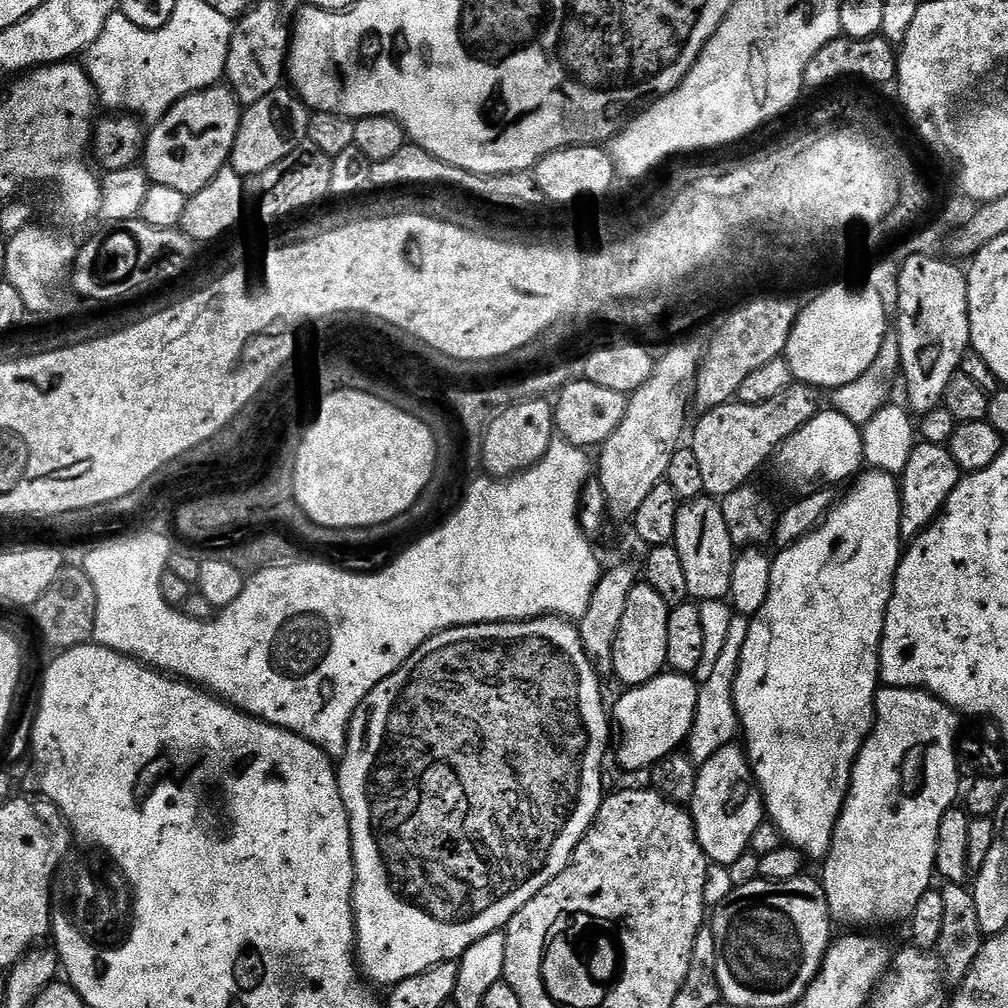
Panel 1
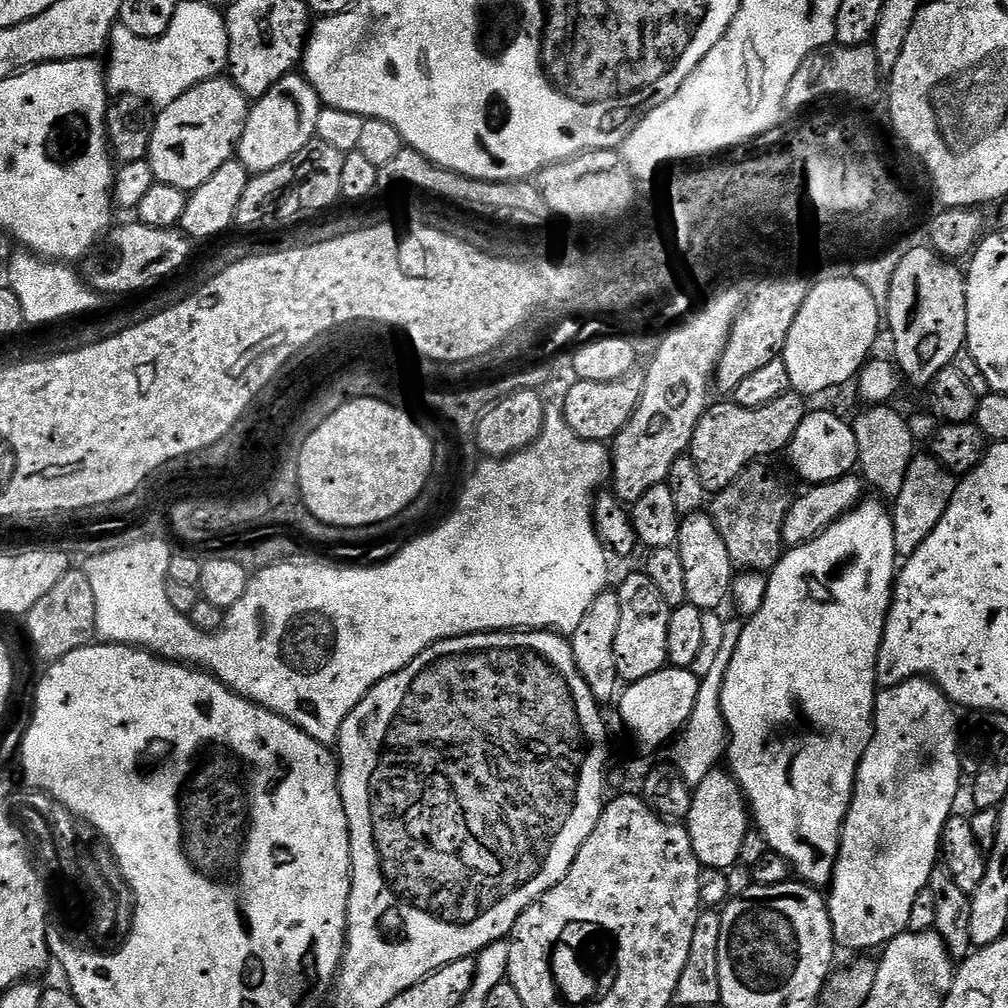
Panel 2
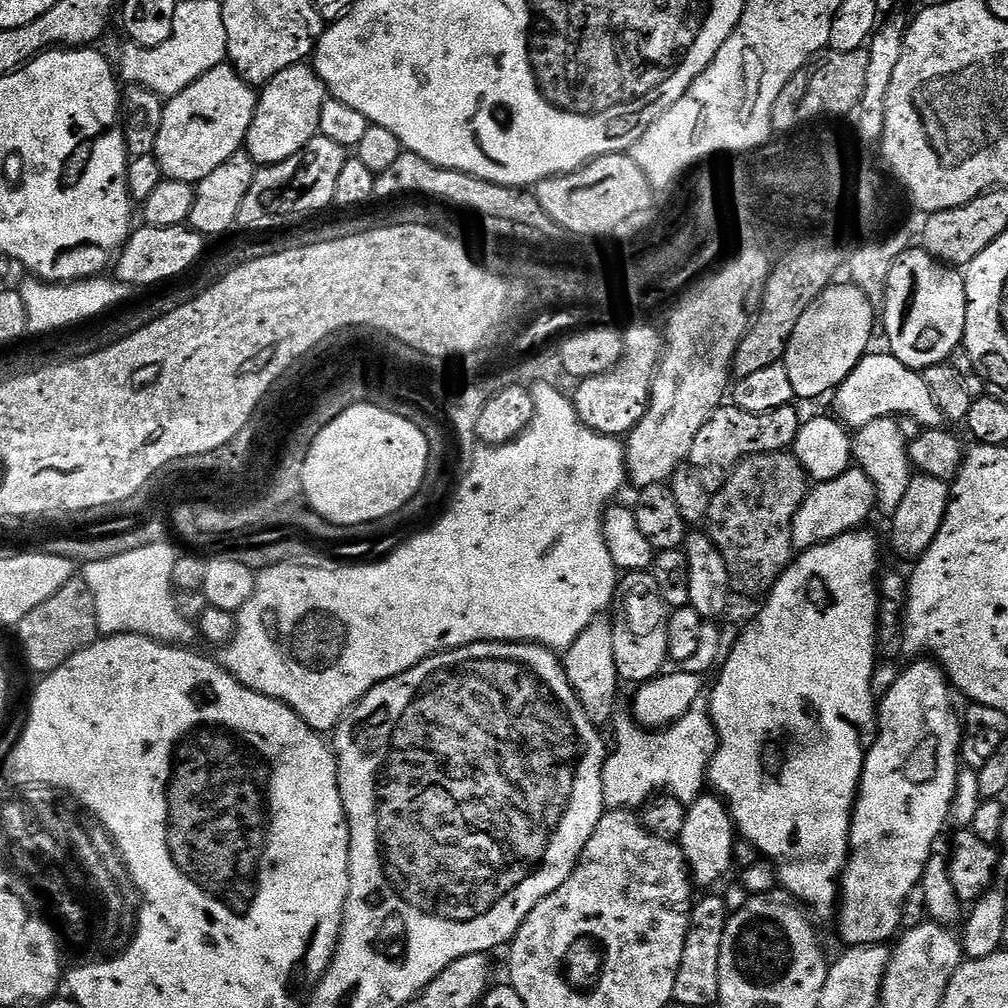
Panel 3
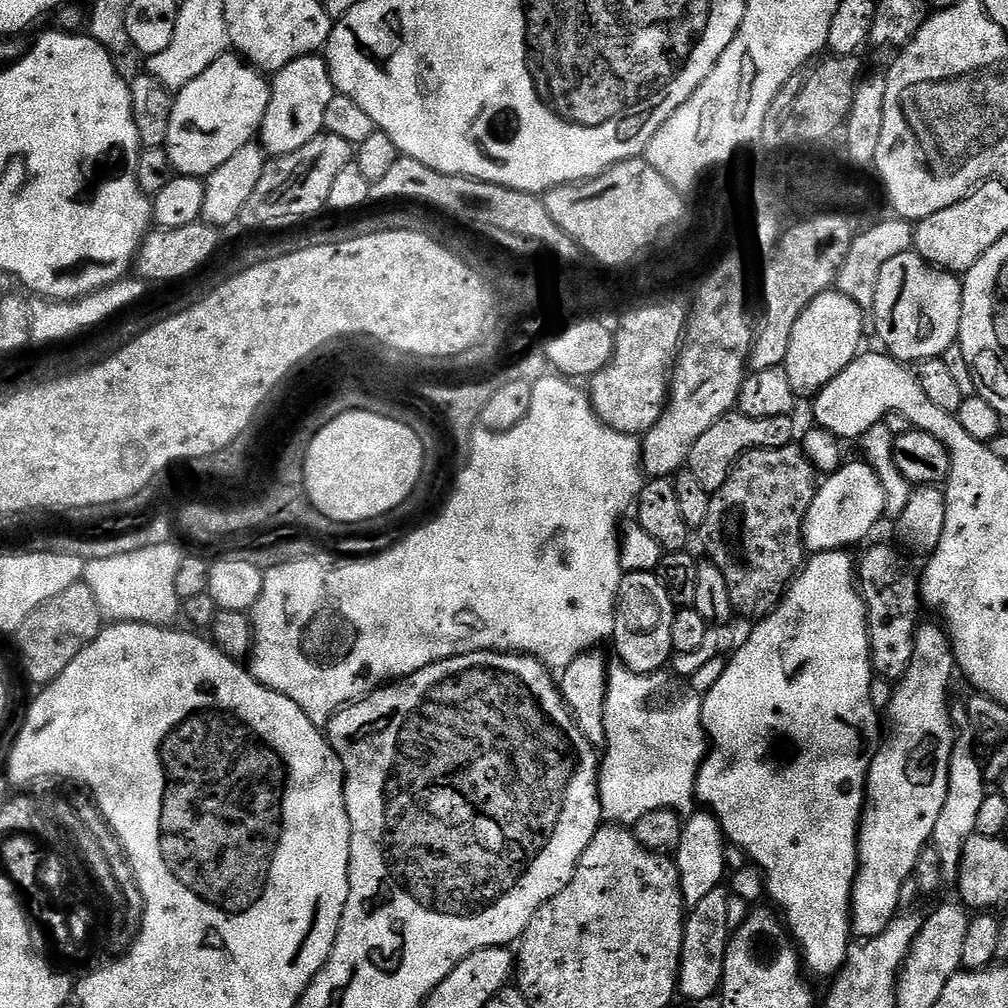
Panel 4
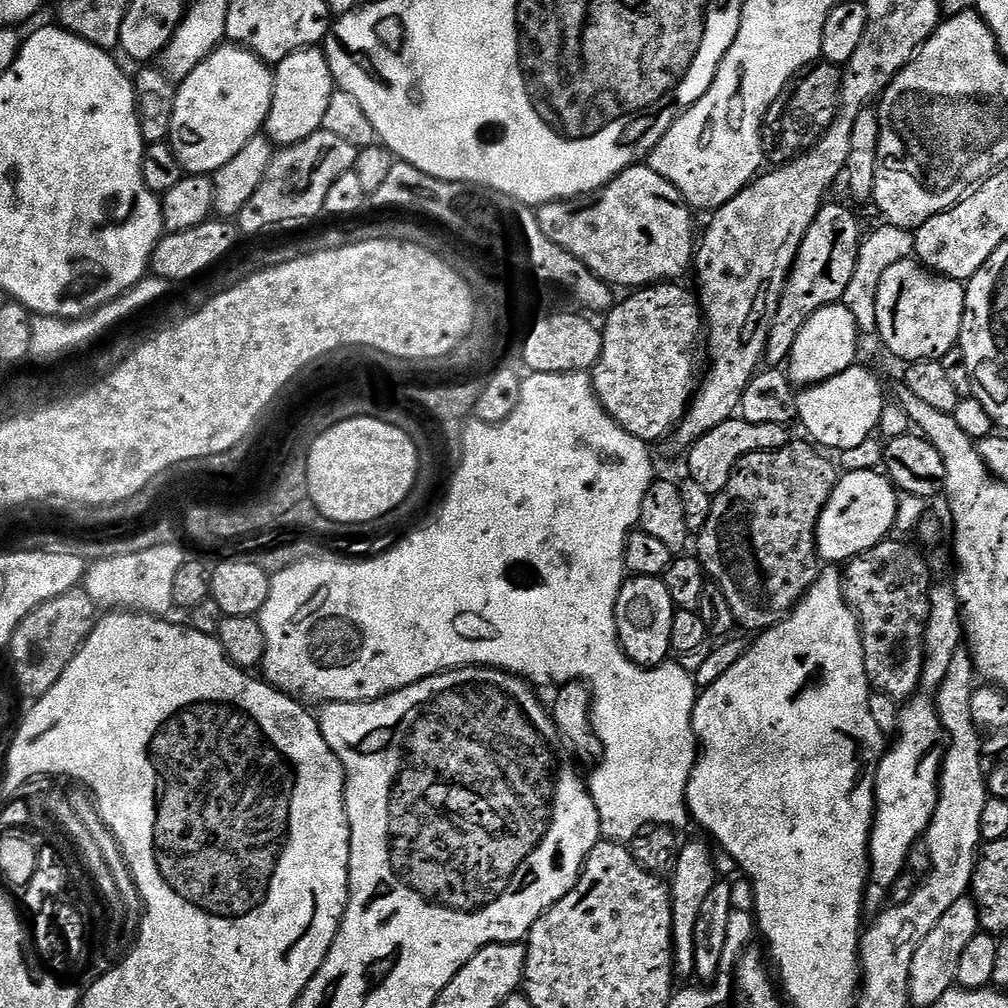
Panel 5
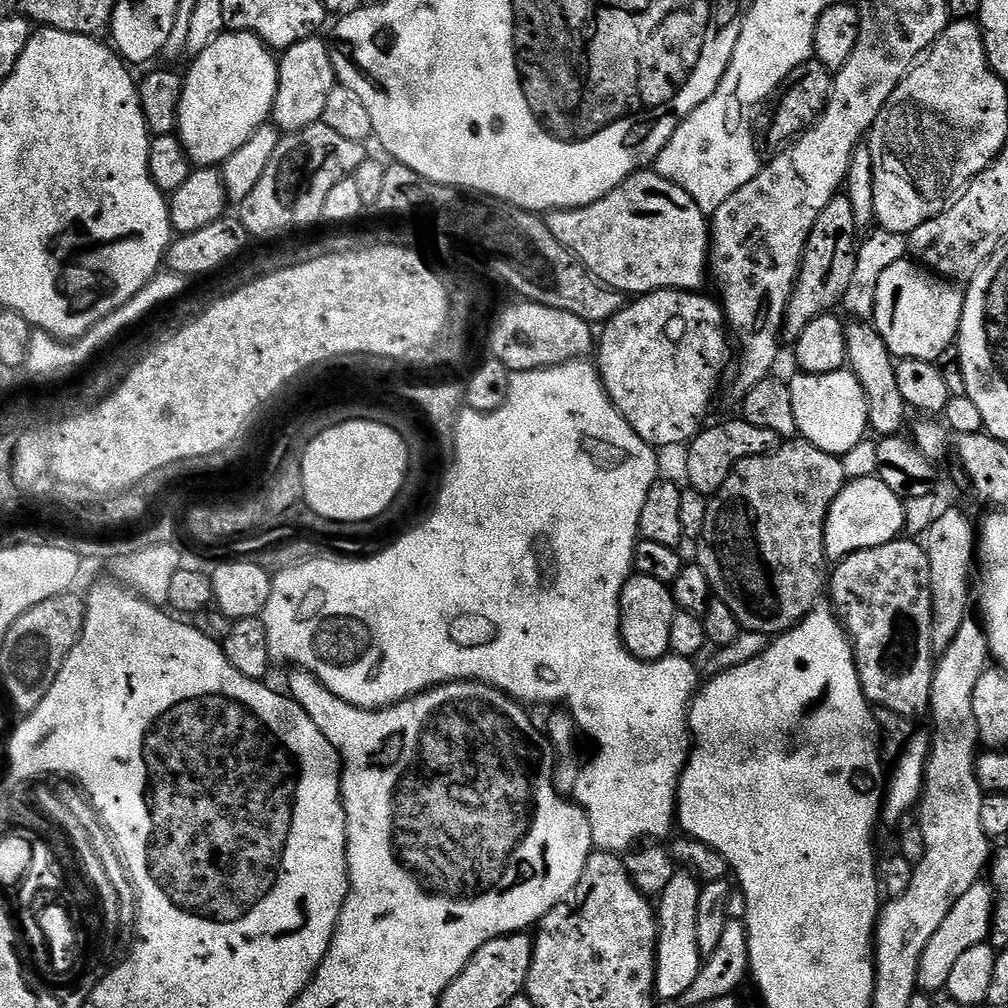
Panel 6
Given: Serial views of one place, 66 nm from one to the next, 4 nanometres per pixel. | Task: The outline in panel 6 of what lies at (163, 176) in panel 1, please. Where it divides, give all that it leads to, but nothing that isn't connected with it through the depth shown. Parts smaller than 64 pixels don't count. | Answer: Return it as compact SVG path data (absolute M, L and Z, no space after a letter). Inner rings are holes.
M225 30L210 46L195 53L192 65L184 76L182 102L178 106L178 122L176 132L179 135L186 154L193 165L210 168L223 164L234 150L240 149L250 139L250 134L258 130L258 126L269 123L274 98L278 90L278 56L254 34Z

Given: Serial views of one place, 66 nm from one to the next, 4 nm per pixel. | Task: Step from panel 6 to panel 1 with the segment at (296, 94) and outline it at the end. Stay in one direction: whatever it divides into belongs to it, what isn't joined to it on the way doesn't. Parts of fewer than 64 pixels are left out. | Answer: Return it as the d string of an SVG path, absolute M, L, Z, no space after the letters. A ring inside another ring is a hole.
M291 87L274 89L266 98L247 105L243 109L238 134L230 157L230 166L239 176L257 176L270 166L282 162L296 148L301 147L308 138L308 118L310 109Z

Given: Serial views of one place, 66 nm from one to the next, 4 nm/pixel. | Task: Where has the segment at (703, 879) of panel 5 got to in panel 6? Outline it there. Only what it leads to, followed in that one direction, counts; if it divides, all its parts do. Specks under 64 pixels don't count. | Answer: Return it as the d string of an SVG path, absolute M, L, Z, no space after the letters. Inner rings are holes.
M677 870L674 878L670 878L670 886L662 890L656 908L656 999L680 1000L698 978L702 965L702 957L698 950L698 898L700 897L701 881L691 871Z

